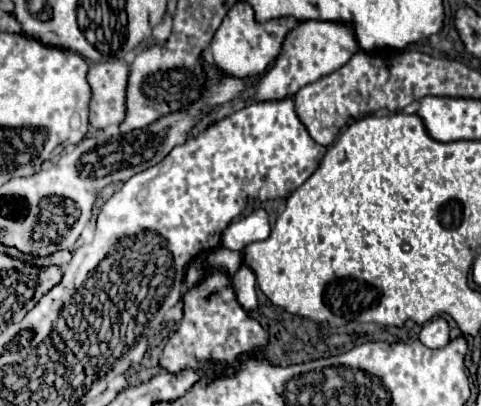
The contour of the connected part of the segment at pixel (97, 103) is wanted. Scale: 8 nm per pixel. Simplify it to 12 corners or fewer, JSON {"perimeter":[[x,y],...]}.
{"perimeter":[[90,65],[90,125],[124,119],[128,65]]}

